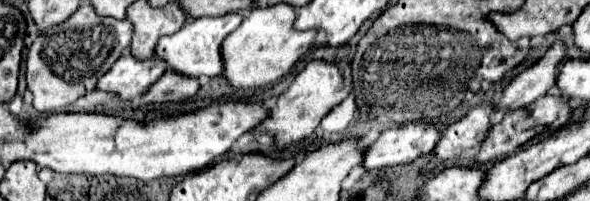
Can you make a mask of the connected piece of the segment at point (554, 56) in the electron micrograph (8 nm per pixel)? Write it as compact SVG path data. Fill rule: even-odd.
M555 40L551 48L529 68L519 72L509 86L505 88L501 100L497 102L499 110L515 110L535 102L555 86L555 78L559 74L559 64L567 56L567 46L563 40Z

